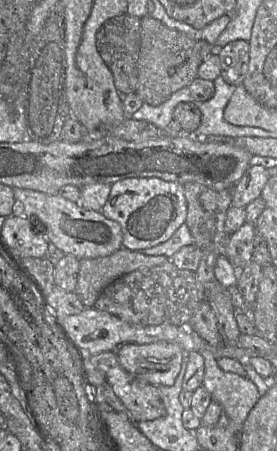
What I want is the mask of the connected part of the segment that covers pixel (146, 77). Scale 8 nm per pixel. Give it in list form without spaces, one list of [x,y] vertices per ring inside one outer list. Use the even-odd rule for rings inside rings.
[[[153,17],[141,18],[138,82],[135,93],[143,102],[159,106],[172,93],[187,87],[198,77],[199,66],[211,55],[211,45],[205,40],[194,39],[172,29]]]

